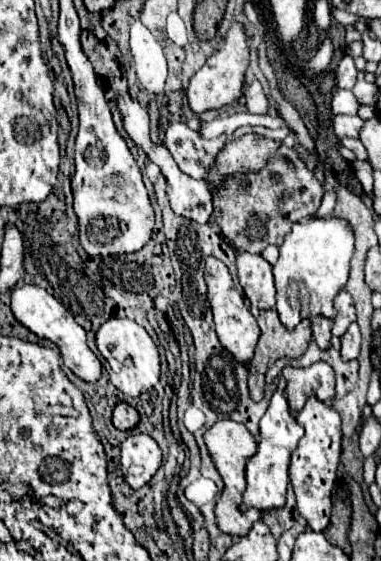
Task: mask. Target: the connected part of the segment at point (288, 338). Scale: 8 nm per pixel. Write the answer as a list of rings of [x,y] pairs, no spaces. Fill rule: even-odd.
[[[272,309],[272,311],[260,311],[258,315],[258,325],[260,325],[260,339],[258,339],[258,345],[256,345],[256,353],[252,357],[252,361],[248,363],[248,371],[250,371],[250,377],[248,377],[248,389],[250,389],[250,397],[252,401],[260,401],[262,399],[262,391],[264,391],[264,373],[270,369],[270,365],[274,365],[278,359],[282,357],[288,357],[288,359],[296,359],[296,357],[302,357],[304,355],[304,349],[308,347],[308,343],[312,341],[312,329],[309,319],[303,319],[300,325],[292,331],[288,331],[280,319],[278,319],[278,313]]]

